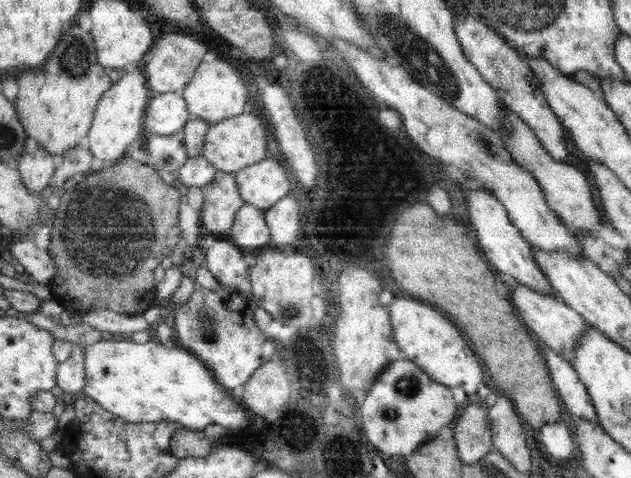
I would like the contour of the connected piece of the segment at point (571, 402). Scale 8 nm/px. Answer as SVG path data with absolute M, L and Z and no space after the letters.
M538 343L539 350L545 362L551 383L555 388L558 399L563 401L565 409L577 419L585 419L591 425L597 425L601 429L601 424L597 420L595 408L591 404L591 398L587 395L585 386L579 381L578 375L571 367L571 364L565 361L553 351L549 351L543 343Z

